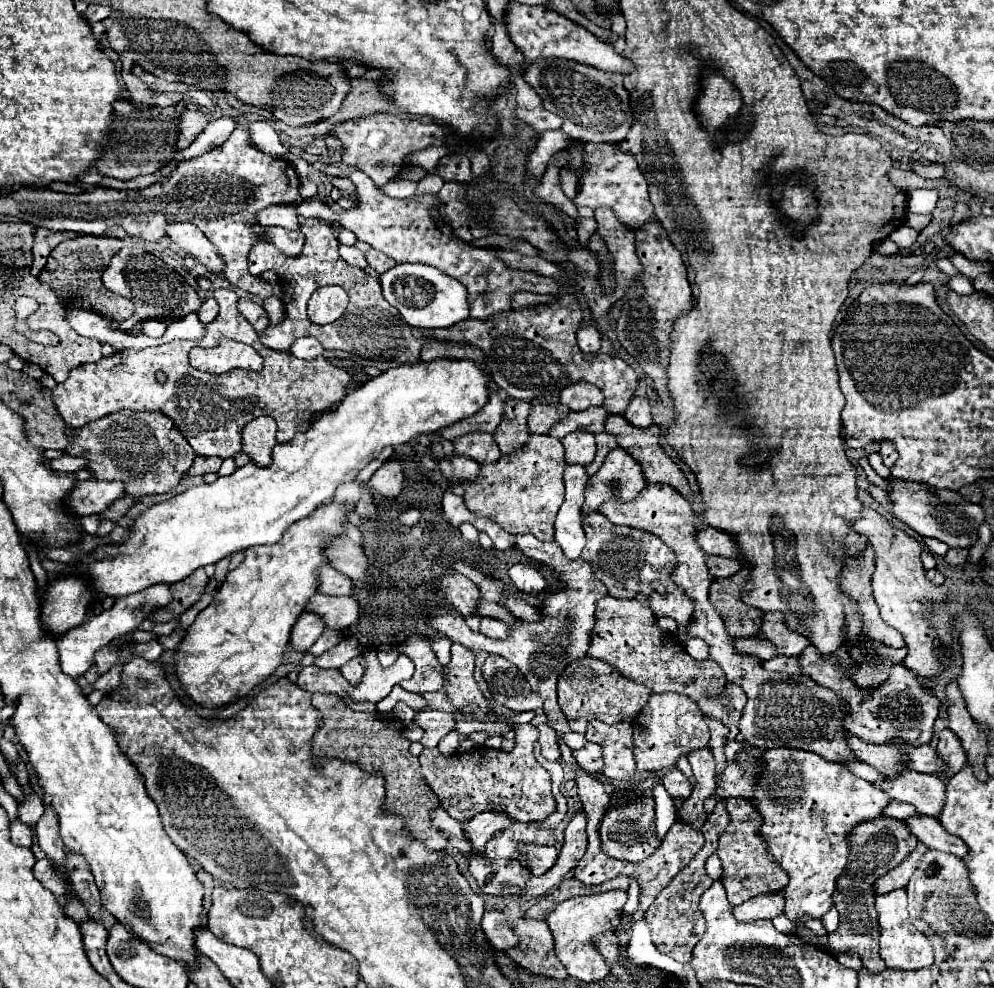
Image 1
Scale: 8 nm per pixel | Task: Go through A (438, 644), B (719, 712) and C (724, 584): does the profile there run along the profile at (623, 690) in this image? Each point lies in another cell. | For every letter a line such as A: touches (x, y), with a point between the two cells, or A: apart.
A: apart
B: touches (620, 673)
C: apart

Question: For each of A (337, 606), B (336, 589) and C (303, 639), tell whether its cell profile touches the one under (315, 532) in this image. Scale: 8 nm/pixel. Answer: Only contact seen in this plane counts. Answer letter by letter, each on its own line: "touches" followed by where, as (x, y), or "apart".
A: touches (306, 601)
B: touches (317, 575)
C: touches (292, 627)

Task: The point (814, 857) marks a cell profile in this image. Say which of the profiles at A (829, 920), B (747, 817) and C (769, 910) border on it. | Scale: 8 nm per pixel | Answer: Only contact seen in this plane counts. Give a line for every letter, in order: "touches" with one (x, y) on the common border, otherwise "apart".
A: touches (826, 911)
B: touches (765, 848)
C: touches (784, 901)

